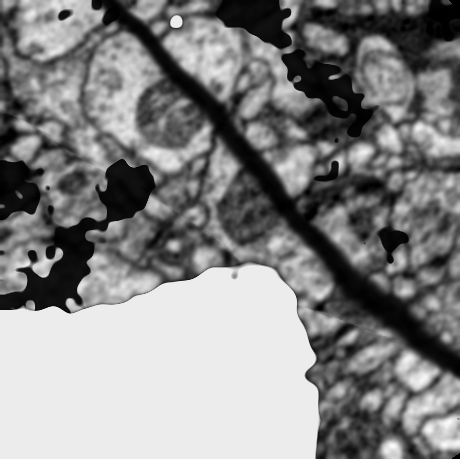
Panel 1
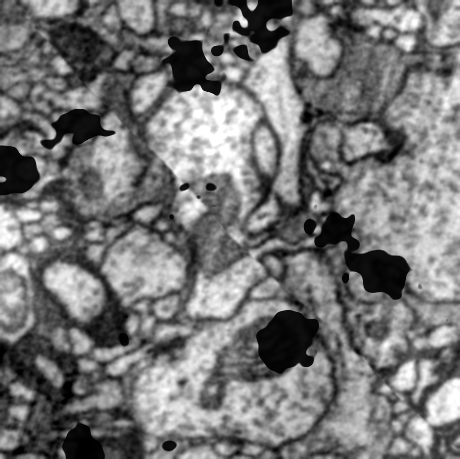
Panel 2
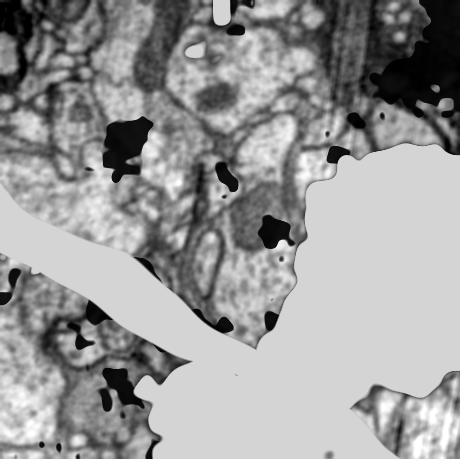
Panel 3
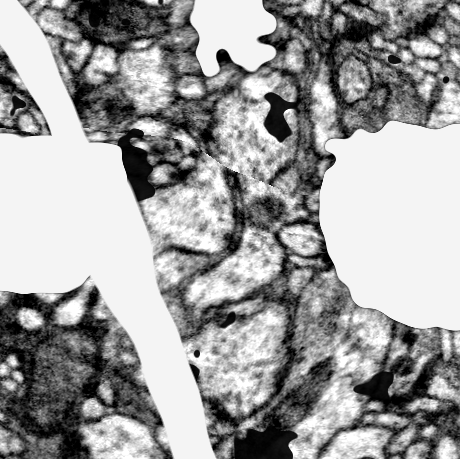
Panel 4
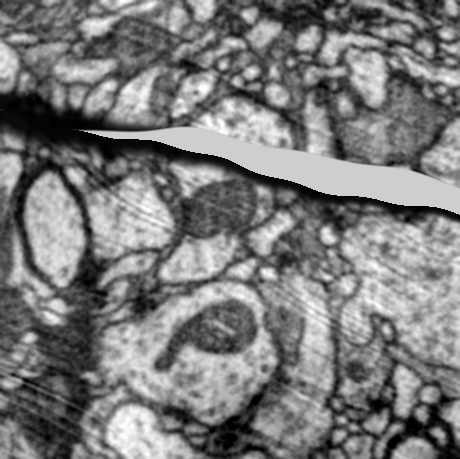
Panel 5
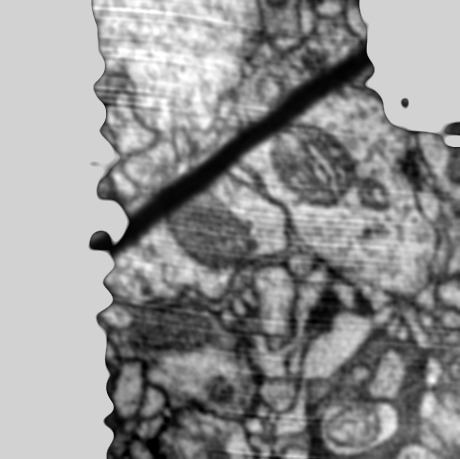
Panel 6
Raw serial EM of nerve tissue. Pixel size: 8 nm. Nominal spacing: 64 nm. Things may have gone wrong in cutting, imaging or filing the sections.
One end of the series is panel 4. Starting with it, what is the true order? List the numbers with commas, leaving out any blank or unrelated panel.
4, 3, 5, 2, 1, 6

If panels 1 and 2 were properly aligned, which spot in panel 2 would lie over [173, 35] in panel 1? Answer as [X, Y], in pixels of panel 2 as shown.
[183, 435]

